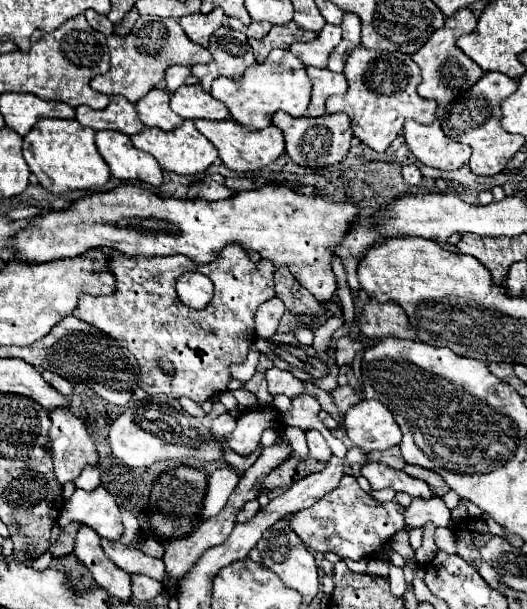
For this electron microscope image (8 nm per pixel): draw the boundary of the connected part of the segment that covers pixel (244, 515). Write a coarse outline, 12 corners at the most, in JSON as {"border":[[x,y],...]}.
{"border":[[249,500],[237,514],[237,522],[251,520],[261,510],[257,500]]}

